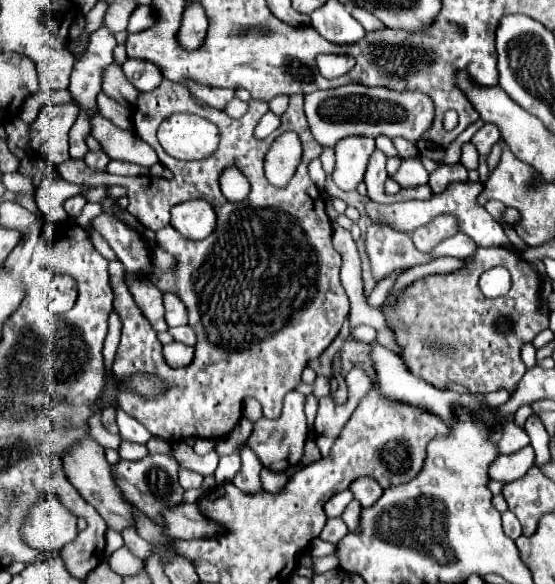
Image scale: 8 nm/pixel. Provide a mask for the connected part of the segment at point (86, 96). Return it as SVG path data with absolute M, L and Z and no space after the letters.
M100 27L90 35L88 51L84 51L84 55L74 63L68 89L82 109L98 109L96 95L102 91L104 69L114 61L114 47L114 35L106 27Z

